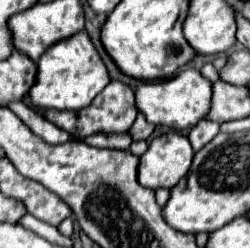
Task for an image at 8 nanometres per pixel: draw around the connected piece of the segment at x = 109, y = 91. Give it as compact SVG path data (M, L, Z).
M110 81L104 87L104 93L100 93L100 97L96 97L96 101L92 101L90 107L86 109L78 109L78 111L56 111L56 109L44 109L40 111L50 123L54 123L56 127L68 131L70 135L78 137L76 131L80 133L80 139L92 135L92 133L126 133L130 129L130 125L136 119L136 105L134 105L134 91L124 85L122 81Z

